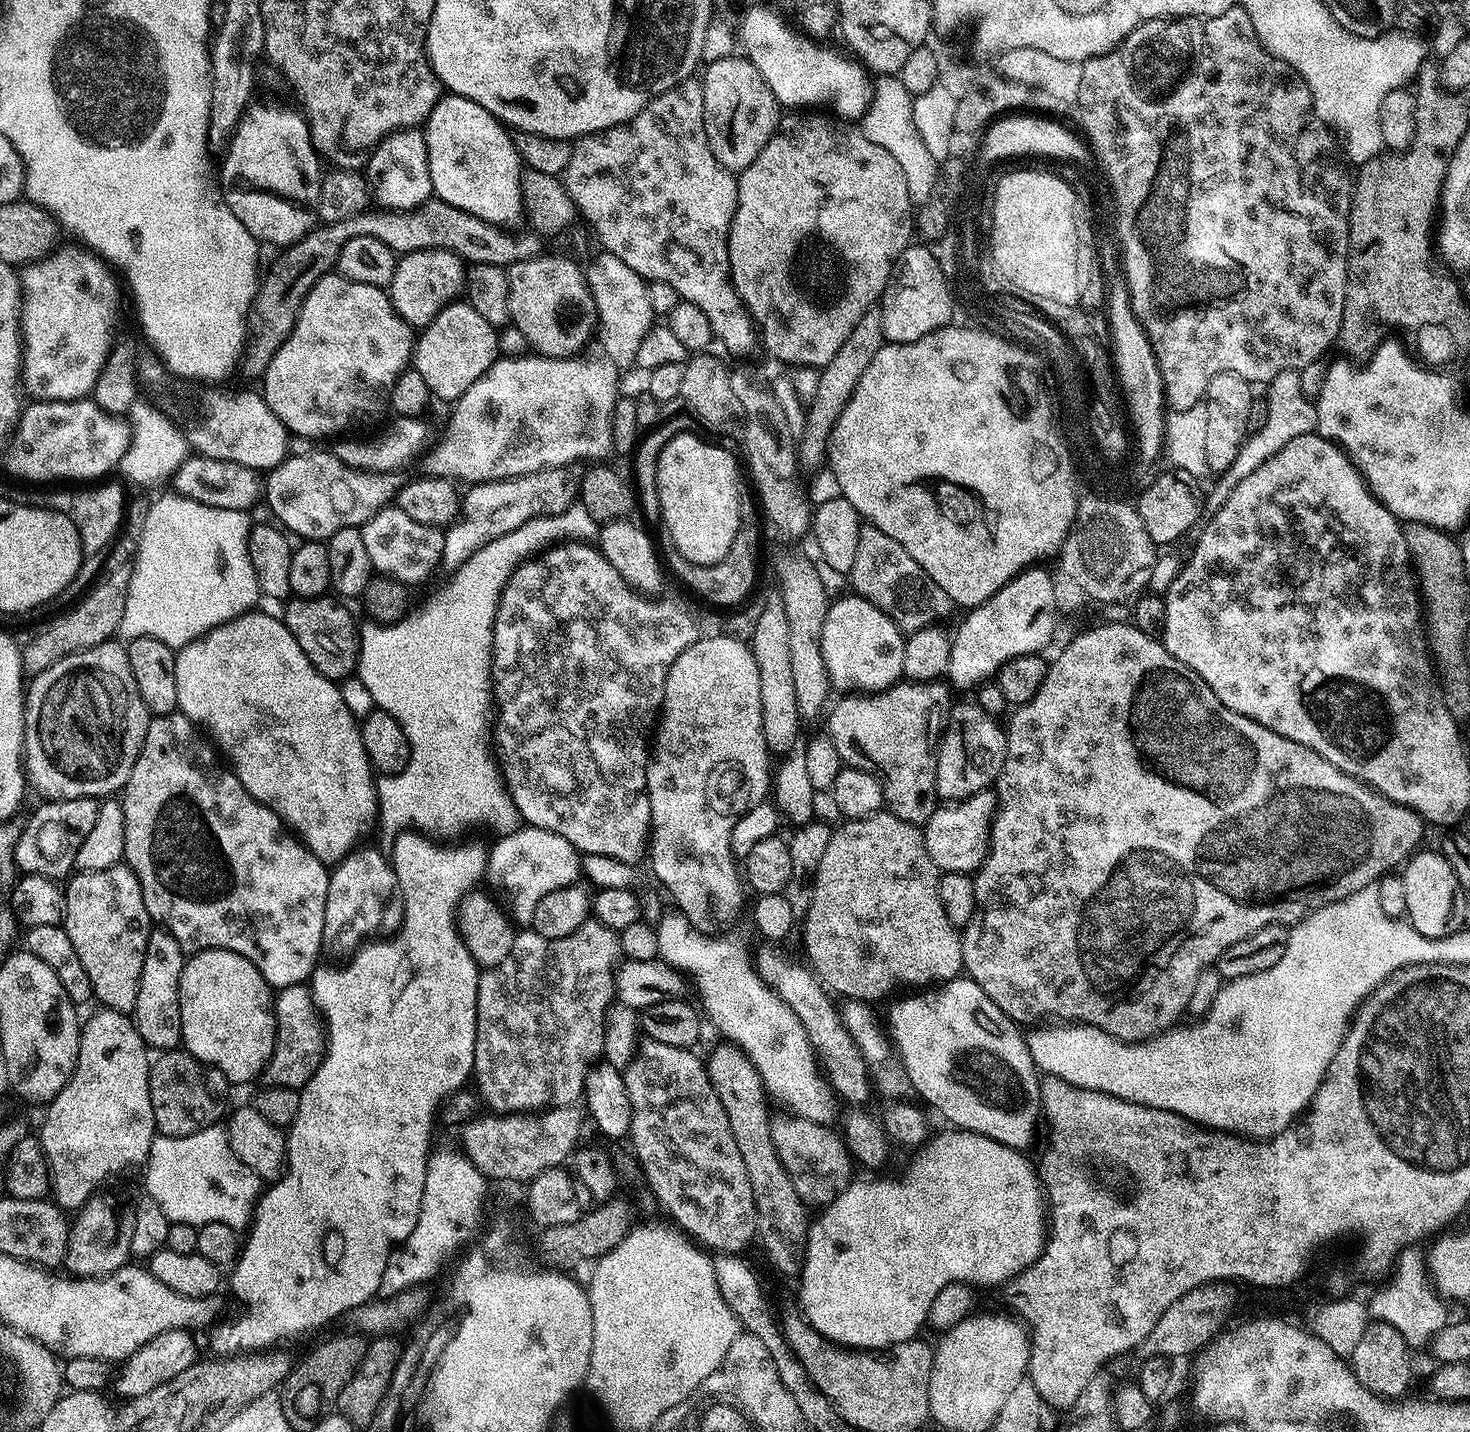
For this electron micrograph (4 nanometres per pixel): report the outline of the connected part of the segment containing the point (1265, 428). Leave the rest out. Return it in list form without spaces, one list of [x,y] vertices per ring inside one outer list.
[[[1299,371],[1279,372],[1273,380],[1269,380],[1266,385],[1266,399],[1268,409],[1266,410],[1266,422],[1262,425],[1262,430],[1251,433],[1245,439],[1244,444],[1238,450],[1238,458],[1230,462],[1230,466],[1225,472],[1219,473],[1215,477],[1216,485],[1206,492],[1206,508],[1209,513],[1218,511],[1222,502],[1226,502],[1228,495],[1242,482],[1244,478],[1250,478],[1266,458],[1274,458],[1286,442],[1291,442],[1293,438],[1298,438],[1307,432],[1316,432],[1316,406],[1315,403],[1302,390],[1302,378]]]

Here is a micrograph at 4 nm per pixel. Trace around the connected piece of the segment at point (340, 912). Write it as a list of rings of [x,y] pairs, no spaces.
[[[360,846],[349,852],[331,869],[324,919],[324,939],[327,947],[355,949],[373,934],[395,933],[404,917],[402,890],[396,872],[392,869],[391,859],[385,853],[383,856],[376,848],[364,847]]]

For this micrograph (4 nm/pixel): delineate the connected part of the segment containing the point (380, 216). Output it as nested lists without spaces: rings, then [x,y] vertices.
[[[429,198],[426,203],[410,212],[393,212],[391,210],[367,210],[357,214],[356,217],[348,218],[346,221],[334,224],[323,224],[312,229],[298,242],[287,245],[284,252],[272,265],[267,265],[262,279],[256,289],[256,297],[252,299],[252,307],[246,321],[246,347],[242,353],[242,368],[250,375],[259,377],[272,361],[272,355],[277,352],[286,342],[286,338],[294,330],[298,314],[302,310],[302,302],[306,294],[324,276],[329,275],[336,267],[336,259],[340,256],[340,248],[350,242],[350,238],[378,238],[378,242],[386,242],[392,251],[397,254],[405,252],[417,252],[423,248],[441,248],[447,252],[453,252],[456,256],[463,258],[469,265],[493,264],[496,267],[507,269],[513,264],[523,260],[532,260],[535,256],[541,255],[541,237],[531,230],[525,232],[512,232],[511,227],[491,224],[474,214],[466,214],[466,210],[458,210],[458,206],[450,206],[445,200]]]

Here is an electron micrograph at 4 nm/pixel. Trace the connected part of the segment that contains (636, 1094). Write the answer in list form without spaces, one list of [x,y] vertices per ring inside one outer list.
[[[643,1041],[633,1062],[623,1071],[632,1107],[630,1141],[657,1202],[677,1220],[675,1223],[697,1245],[713,1253],[740,1254],[751,1240],[753,1243],[757,1239],[754,1190],[738,1142],[734,1142],[730,1118],[726,1118],[726,1110],[718,1102],[705,1061],[699,1060],[696,1054],[687,1048],[667,1048],[662,1042]]]

